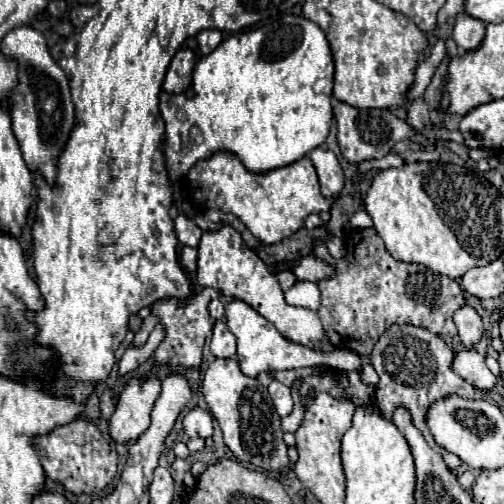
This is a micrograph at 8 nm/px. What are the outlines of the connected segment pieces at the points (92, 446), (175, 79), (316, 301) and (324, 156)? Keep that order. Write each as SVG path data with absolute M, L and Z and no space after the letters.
M74 420L70 424L54 428L44 436L34 436L32 446L36 448L36 454L40 458L46 476L54 482L60 482L64 490L72 494L98 492L106 488L116 476L116 462L118 462L116 448L104 440L100 430L92 422Z
M178 50L176 56L170 62L168 74L164 78L164 90L170 94L180 94L192 84L192 72L196 64L196 52L194 50Z
M296 282L284 292L284 296L292 306L302 306L308 310L318 310L320 306L320 290L316 282Z
M314 148L308 156L310 156L312 164L316 166L322 194L328 198L338 196L344 188L344 172L342 172L342 166L340 166L336 154L326 148Z

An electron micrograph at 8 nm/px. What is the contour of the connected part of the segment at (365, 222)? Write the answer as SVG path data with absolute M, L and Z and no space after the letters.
M358 210L358 212L350 218L350 226L352 226L352 228L358 228L358 230L370 228L370 226L372 226L372 218L368 216L366 210Z

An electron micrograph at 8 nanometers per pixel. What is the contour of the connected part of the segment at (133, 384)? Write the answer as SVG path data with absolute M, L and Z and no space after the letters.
M136 376L124 384L116 412L110 418L110 434L116 442L134 442L148 428L160 388L158 376Z

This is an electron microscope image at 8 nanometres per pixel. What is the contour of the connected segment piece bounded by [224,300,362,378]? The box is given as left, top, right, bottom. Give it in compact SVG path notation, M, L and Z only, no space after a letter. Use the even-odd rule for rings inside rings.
M232 300L226 304L226 326L230 328L230 332L236 336L236 344L238 344L238 362L240 368L246 376L256 378L258 374L274 374L278 370L288 370L288 368L306 368L306 366L328 366L328 368L336 368L336 370L356 370L360 368L360 356L354 350L348 348L340 348L328 354L322 352L314 352L306 346L300 346L296 342L286 340L264 316L260 316L252 306L248 306L242 300Z

